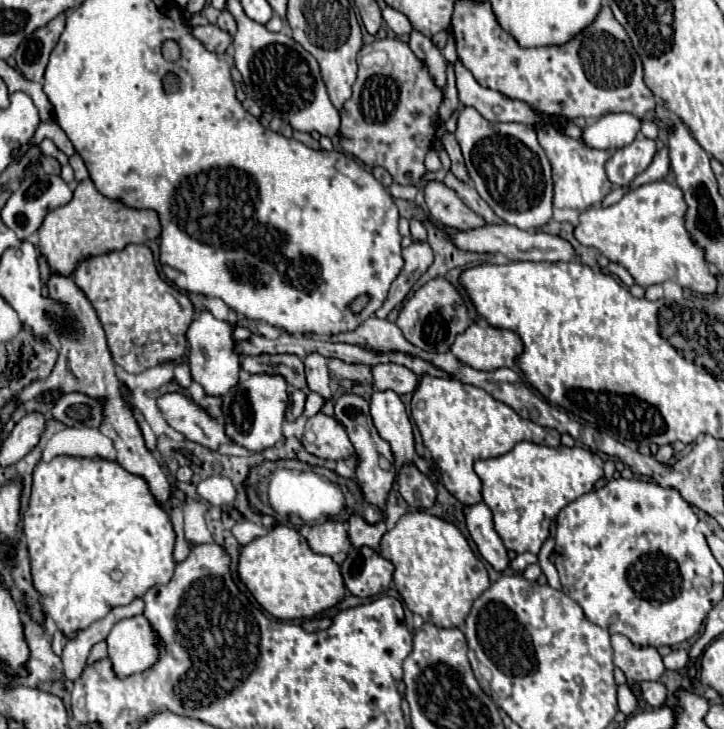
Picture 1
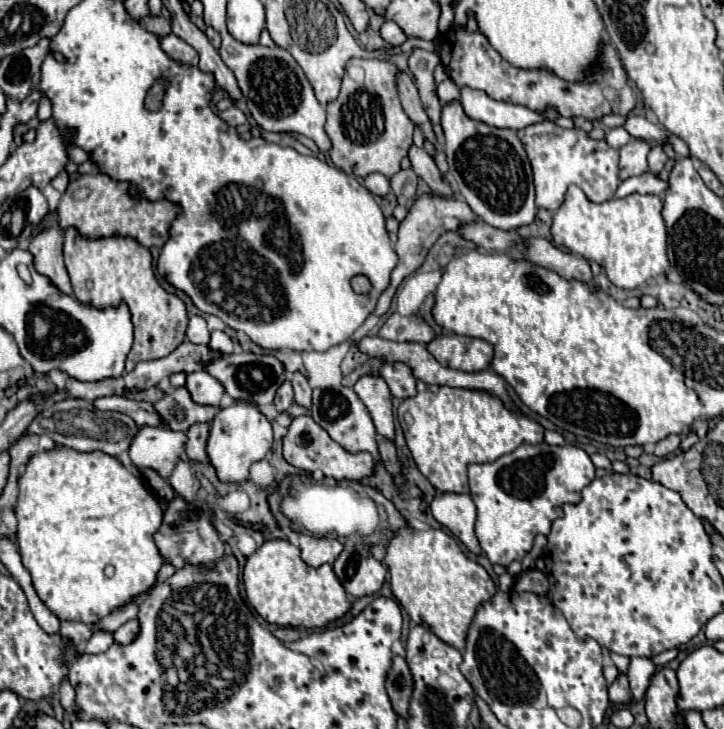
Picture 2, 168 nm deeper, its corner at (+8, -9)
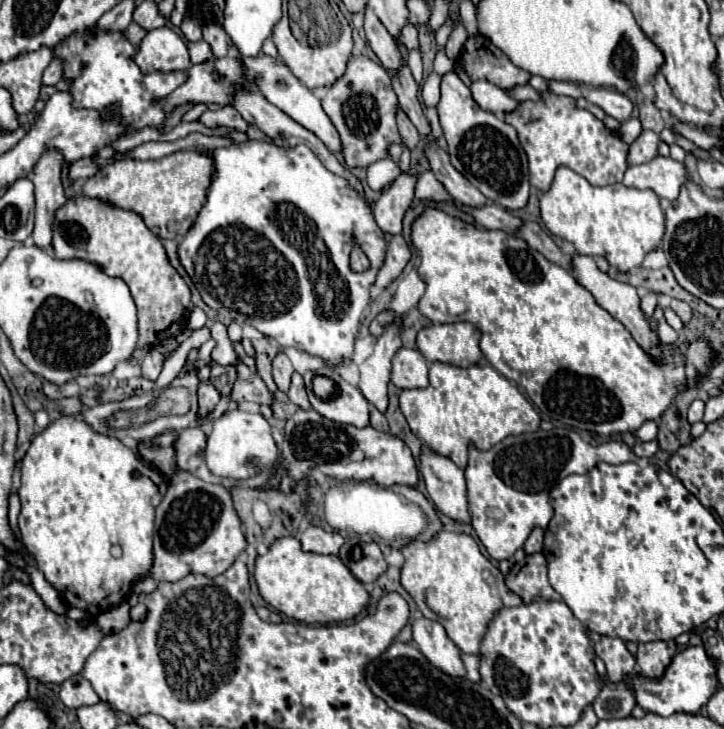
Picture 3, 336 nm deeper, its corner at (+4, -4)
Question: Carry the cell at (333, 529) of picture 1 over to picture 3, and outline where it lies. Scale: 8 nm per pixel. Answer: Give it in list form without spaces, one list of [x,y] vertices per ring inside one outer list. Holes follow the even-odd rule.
[[[309,526],[301,536],[301,546],[305,552],[315,554],[339,554],[345,538],[339,532],[327,532],[319,526]]]

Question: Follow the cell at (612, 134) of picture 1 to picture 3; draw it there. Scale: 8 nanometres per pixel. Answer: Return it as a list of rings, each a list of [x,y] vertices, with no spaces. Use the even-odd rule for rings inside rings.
[[[637,118],[625,120],[625,122],[621,124],[621,128],[619,128],[619,136],[621,136],[627,144],[631,144],[639,134],[641,134],[641,122],[637,120]]]

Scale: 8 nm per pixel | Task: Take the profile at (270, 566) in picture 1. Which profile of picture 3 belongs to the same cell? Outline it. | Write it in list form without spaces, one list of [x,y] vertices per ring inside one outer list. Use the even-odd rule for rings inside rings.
[[[277,538],[265,556],[255,560],[255,582],[261,598],[287,618],[305,624],[331,624],[355,618],[369,602],[361,582],[353,578],[339,556],[303,552],[297,538]]]

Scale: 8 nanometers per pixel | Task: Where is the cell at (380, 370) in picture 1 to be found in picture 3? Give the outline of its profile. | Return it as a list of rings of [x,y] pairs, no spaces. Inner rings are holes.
[[[399,348],[393,356],[393,370],[391,382],[405,390],[405,388],[425,388],[429,386],[427,380],[427,362],[417,350]]]

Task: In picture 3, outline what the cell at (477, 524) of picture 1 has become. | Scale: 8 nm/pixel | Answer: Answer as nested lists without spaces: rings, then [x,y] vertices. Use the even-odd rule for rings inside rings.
[[[423,448],[421,472],[435,508],[455,522],[471,522],[463,470],[457,468],[449,458]]]

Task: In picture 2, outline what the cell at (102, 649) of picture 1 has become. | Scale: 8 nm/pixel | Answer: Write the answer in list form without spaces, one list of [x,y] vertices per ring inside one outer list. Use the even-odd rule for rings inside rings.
[[[93,631],[93,635],[83,645],[83,651],[85,653],[103,653],[111,647],[113,641],[115,639],[113,639],[111,631]]]

